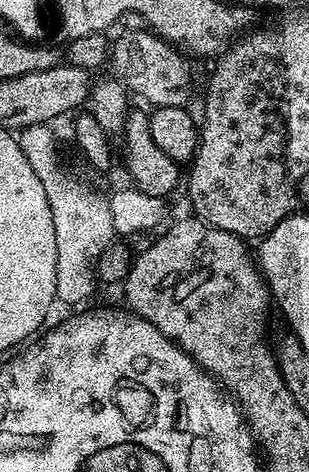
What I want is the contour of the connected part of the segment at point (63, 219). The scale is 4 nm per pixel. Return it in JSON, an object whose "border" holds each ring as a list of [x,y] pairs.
{"border":[[[31,125],[19,134],[18,140],[30,167],[34,167],[34,175],[42,179],[42,191],[46,191],[46,199],[54,215],[54,239],[58,247],[56,301],[80,307],[98,286],[96,260],[108,245],[113,244],[112,216],[105,194],[95,193],[90,186],[60,166],[60,149],[50,130],[48,125]]]}

